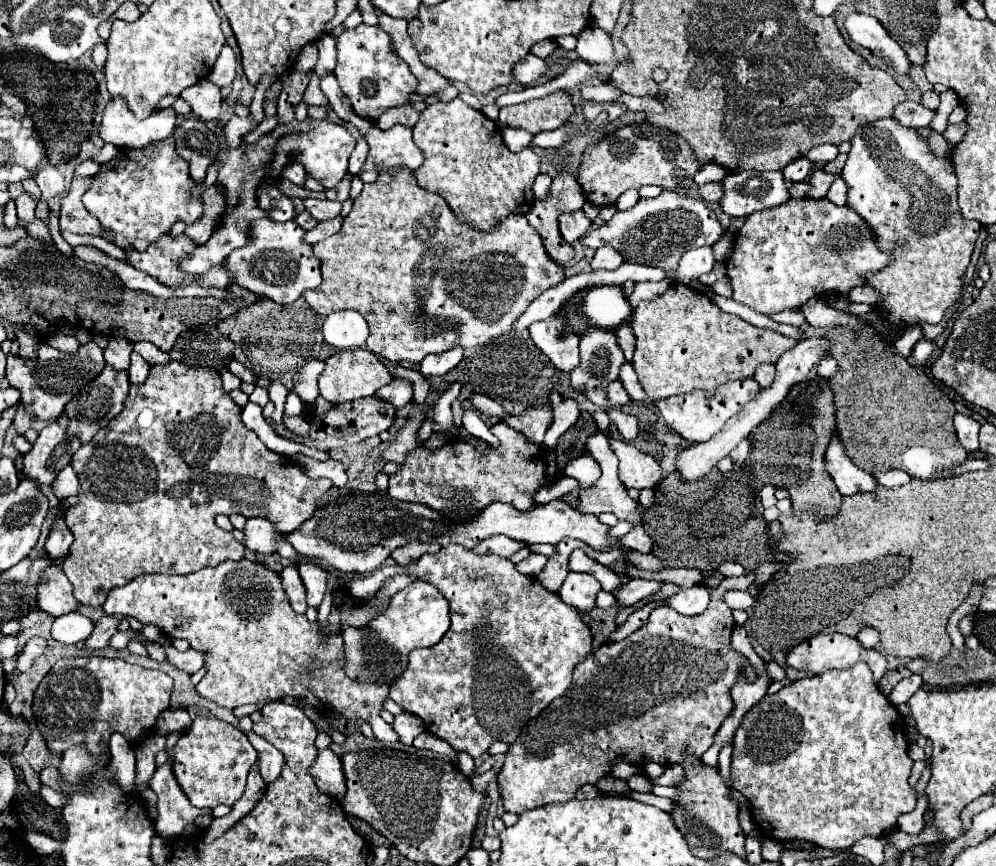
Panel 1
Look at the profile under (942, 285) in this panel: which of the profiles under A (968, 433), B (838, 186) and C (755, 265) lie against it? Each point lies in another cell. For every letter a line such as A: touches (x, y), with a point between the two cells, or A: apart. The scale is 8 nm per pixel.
A: apart
B: touches (845, 186)
C: touches (875, 240)

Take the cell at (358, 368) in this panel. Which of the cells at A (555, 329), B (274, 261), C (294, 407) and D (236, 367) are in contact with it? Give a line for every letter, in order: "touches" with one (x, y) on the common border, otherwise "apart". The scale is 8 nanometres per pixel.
A: apart
B: apart
C: apart
D: apart

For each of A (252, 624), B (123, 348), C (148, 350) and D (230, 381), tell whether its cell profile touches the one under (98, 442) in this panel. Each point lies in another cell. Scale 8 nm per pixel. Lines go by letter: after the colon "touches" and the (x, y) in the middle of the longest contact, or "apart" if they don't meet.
A: touches (169, 574)
B: apart
C: touches (161, 363)
D: touches (222, 384)

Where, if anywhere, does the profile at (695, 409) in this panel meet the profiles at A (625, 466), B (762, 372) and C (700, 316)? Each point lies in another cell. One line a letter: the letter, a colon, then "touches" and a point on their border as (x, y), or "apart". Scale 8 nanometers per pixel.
A: apart
B: touches (756, 382)
C: touches (701, 390)

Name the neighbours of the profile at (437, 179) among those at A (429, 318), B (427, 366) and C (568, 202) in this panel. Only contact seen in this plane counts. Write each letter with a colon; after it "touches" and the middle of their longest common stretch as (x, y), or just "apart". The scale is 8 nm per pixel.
A: touches (454, 213)
B: apart
C: touches (531, 207)

